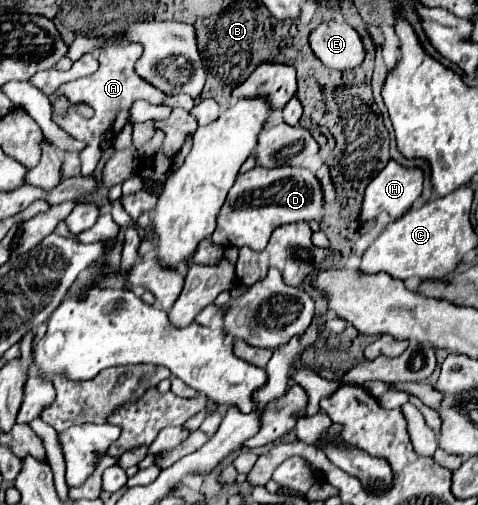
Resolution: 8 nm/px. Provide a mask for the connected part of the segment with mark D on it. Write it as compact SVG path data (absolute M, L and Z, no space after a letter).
M261 165L237 177L231 187L227 201L221 209L217 229L211 235L211 241L219 247L251 247L263 249L269 241L269 235L279 225L297 223L297 221L321 221L323 217L323 191L321 183L305 167L277 167L265 169Z

